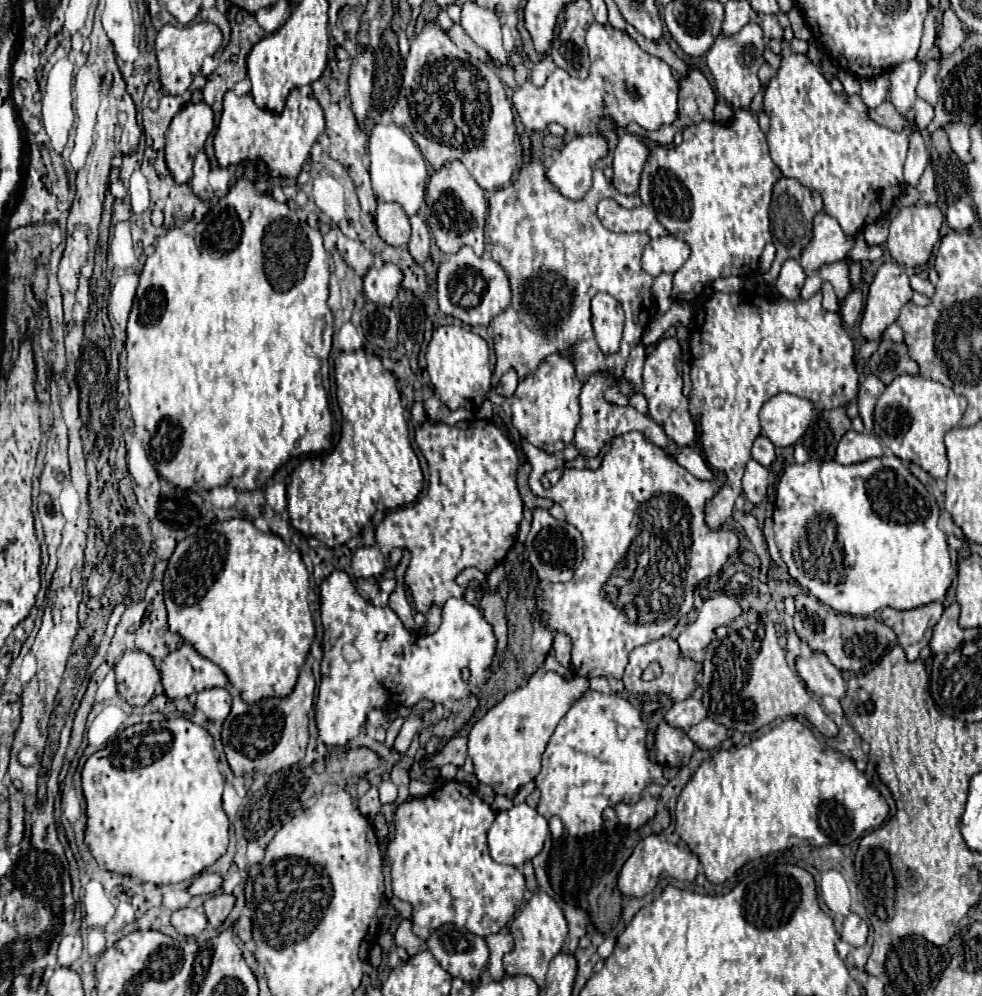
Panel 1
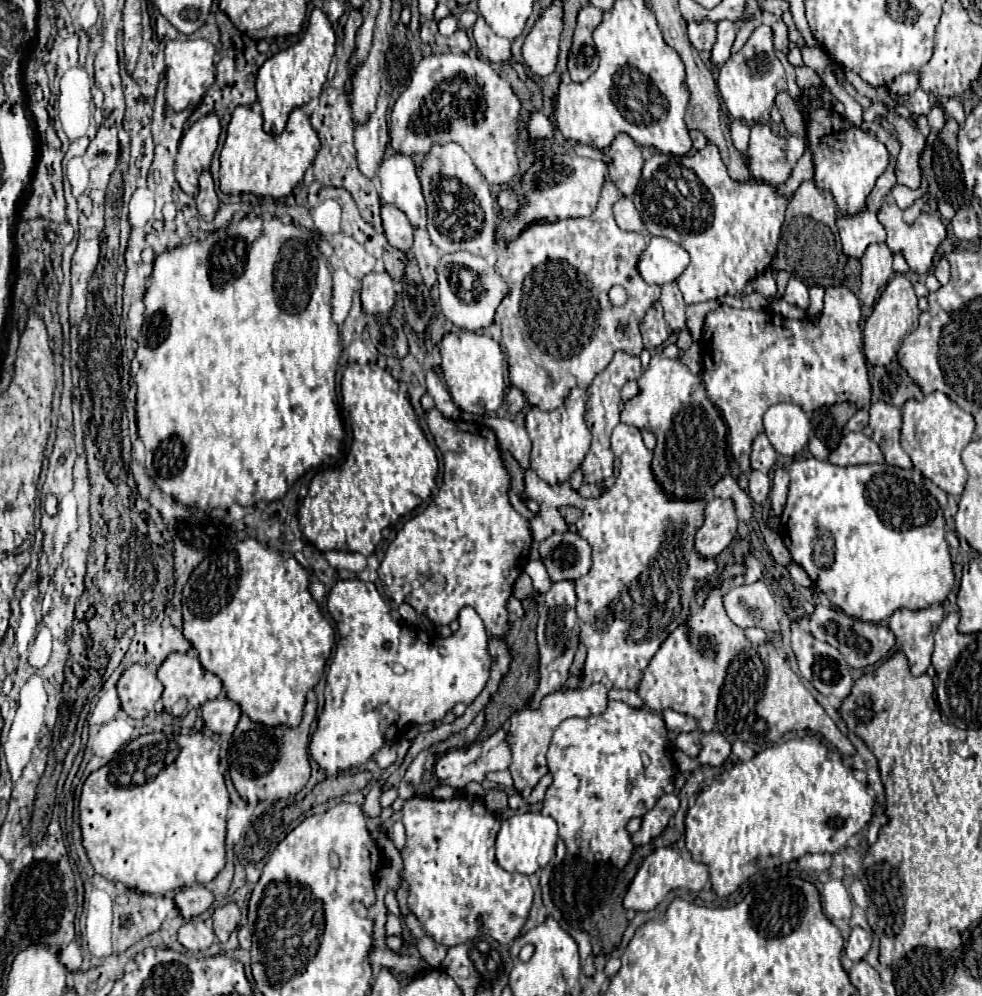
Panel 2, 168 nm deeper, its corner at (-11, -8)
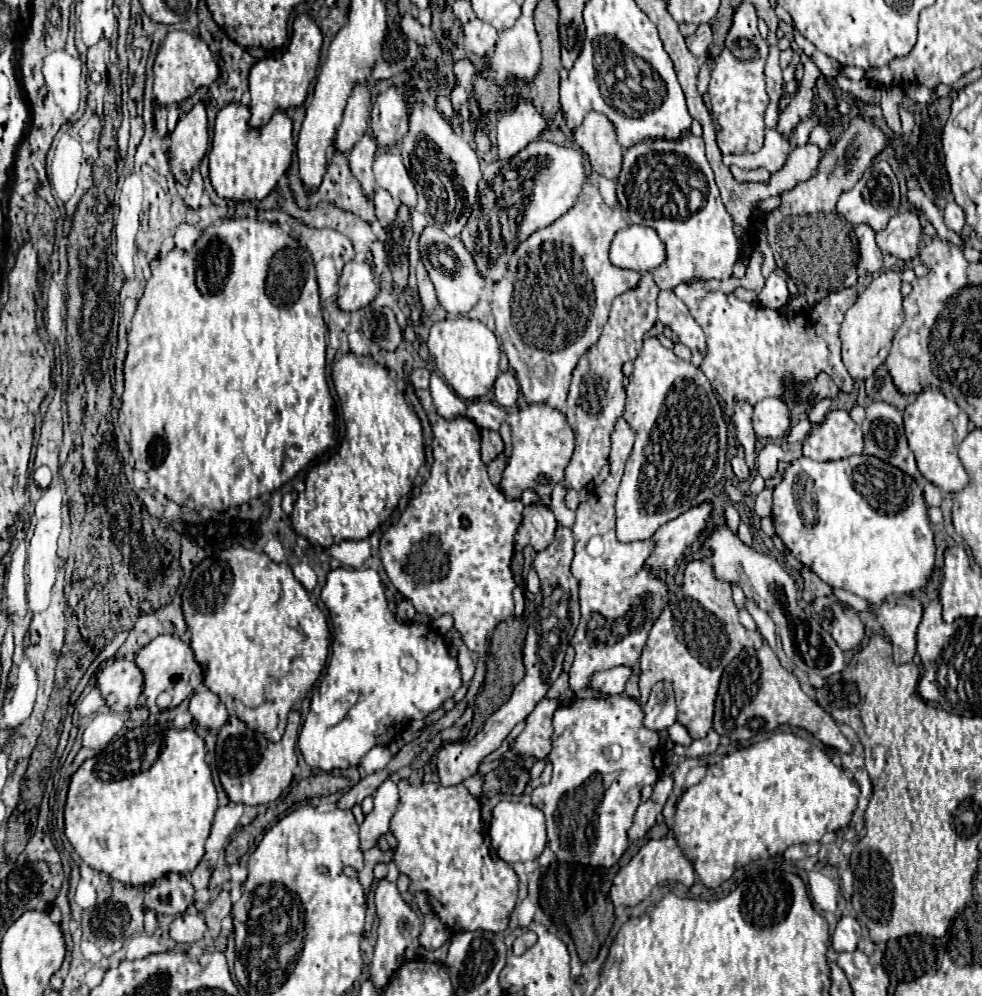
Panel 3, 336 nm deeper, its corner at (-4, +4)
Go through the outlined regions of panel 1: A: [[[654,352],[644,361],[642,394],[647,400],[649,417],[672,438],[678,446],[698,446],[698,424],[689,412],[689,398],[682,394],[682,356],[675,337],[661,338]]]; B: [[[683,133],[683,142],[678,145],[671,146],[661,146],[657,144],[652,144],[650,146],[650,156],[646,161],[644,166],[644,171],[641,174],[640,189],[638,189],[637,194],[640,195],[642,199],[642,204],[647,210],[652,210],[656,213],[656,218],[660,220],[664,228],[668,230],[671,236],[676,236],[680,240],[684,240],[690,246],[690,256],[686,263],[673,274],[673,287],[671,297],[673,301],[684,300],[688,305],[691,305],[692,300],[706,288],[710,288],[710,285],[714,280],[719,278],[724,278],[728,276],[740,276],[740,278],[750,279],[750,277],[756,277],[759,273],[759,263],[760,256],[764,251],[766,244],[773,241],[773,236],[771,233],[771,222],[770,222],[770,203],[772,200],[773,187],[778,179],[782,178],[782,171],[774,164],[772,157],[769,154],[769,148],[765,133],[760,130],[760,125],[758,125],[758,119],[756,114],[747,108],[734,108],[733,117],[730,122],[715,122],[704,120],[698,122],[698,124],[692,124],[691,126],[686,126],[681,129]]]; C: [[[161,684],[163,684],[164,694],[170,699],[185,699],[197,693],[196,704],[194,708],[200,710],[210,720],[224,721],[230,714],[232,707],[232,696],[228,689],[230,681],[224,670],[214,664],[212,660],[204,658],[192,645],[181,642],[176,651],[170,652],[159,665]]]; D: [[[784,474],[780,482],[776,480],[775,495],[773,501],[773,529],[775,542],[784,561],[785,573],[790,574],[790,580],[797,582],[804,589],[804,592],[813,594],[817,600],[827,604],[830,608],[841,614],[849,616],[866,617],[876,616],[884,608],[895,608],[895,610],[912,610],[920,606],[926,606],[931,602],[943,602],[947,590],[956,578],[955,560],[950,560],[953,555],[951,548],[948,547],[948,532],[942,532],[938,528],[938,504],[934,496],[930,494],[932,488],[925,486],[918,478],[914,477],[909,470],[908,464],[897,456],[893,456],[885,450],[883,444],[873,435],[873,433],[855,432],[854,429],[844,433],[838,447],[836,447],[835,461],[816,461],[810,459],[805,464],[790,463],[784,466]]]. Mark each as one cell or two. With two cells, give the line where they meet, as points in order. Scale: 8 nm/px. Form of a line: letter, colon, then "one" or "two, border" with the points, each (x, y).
A: one
B: one
C: two, border (227, 688), (225, 686), (208, 687), (197, 693)
D: two, border (886, 450), (880, 457), (871, 457), (856, 463), (842, 464), (835, 461)

